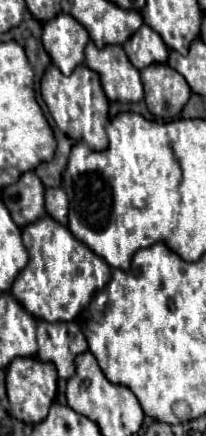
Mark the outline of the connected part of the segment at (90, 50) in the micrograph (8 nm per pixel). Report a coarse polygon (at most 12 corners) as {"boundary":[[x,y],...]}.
{"boundary":[[121,46],[85,48],[85,64],[99,74],[113,102],[139,102],[139,70]]}

